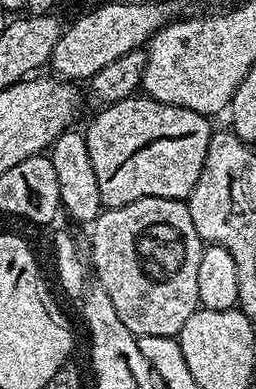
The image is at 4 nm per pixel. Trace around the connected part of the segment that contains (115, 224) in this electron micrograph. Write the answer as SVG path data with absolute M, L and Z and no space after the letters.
M140 198L131 204L110 206L102 209L97 221L92 223L91 230L93 230L92 269L94 271L97 269L97 276L101 280L99 282L100 289L105 290L111 296L111 304L115 304L115 308L119 312L123 324L127 324L130 332L138 336L146 334L149 338L167 338L166 340L169 340L174 336L180 335L183 324L187 324L187 320L191 320L191 316L199 309L201 301L201 297L199 296L199 268L201 267L201 257L205 251L203 239L197 230L197 225L191 216L188 205L176 198Z

